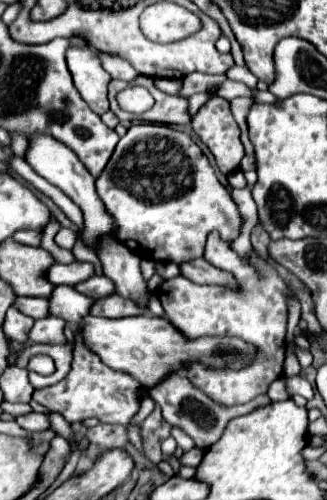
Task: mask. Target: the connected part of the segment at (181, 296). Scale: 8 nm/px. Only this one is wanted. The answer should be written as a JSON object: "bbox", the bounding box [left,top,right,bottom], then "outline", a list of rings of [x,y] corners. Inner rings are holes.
{"bbox":[158,232,294,406],"outline":[[[216,232],[208,236],[204,258],[234,276],[236,286],[200,286],[182,276],[164,280],[158,288],[158,298],[166,312],[166,318],[188,338],[200,336],[238,336],[254,346],[258,346],[256,362],[244,370],[208,370],[200,364],[188,364],[186,376],[188,380],[204,390],[214,402],[224,406],[244,404],[254,400],[260,394],[268,392],[268,386],[282,376],[284,352],[286,352],[286,324],[288,324],[288,298],[294,298],[294,292],[286,286],[286,282],[276,276],[266,276],[262,266],[270,266],[256,250],[252,250],[246,258],[232,250],[232,242],[222,240]],[[242,306],[252,310],[252,322],[242,322]]]}

